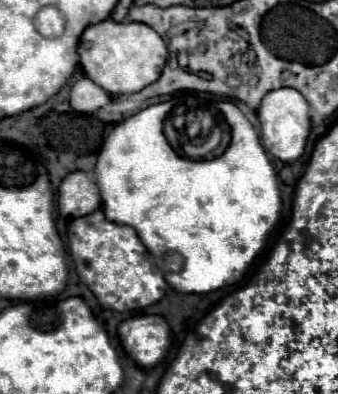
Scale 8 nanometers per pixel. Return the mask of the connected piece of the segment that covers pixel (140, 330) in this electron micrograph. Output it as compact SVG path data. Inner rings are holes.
M133 316L119 324L119 338L129 358L143 368L151 368L167 354L169 324L161 316Z

